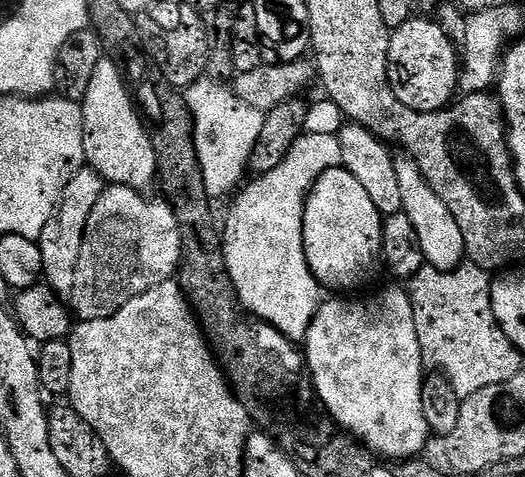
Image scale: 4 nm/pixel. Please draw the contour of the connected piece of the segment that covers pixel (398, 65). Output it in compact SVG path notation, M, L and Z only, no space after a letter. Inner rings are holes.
M413 18L392 31L387 73L393 94L397 94L397 98L409 106L409 110L436 112L456 99L461 56L438 22L419 19Z

